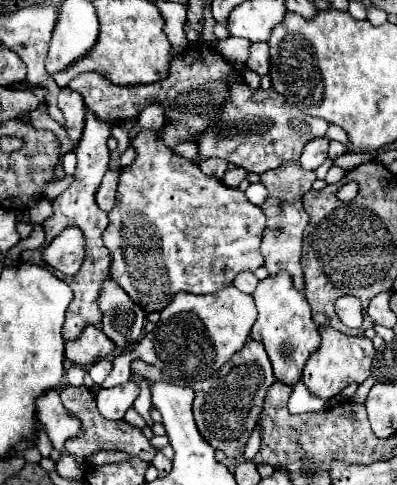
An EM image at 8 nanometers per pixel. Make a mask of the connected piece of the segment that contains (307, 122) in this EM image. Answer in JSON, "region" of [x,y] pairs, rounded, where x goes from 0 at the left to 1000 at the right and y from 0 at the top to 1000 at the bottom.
{"region":[[[584,171],[584,208],[574,208],[559,241],[544,258],[494,287],[504,315],[489,328],[499,336],[514,324],[559,324],[574,336],[615,344],[645,361],[695,348],[720,332],[751,332],[761,307],[776,291],[816,282],[831,254],[821,245],[796,245],[781,237],[761,237],[746,221],[715,212],[715,200],[690,184],[650,184],[645,192],[630,179]]]}

